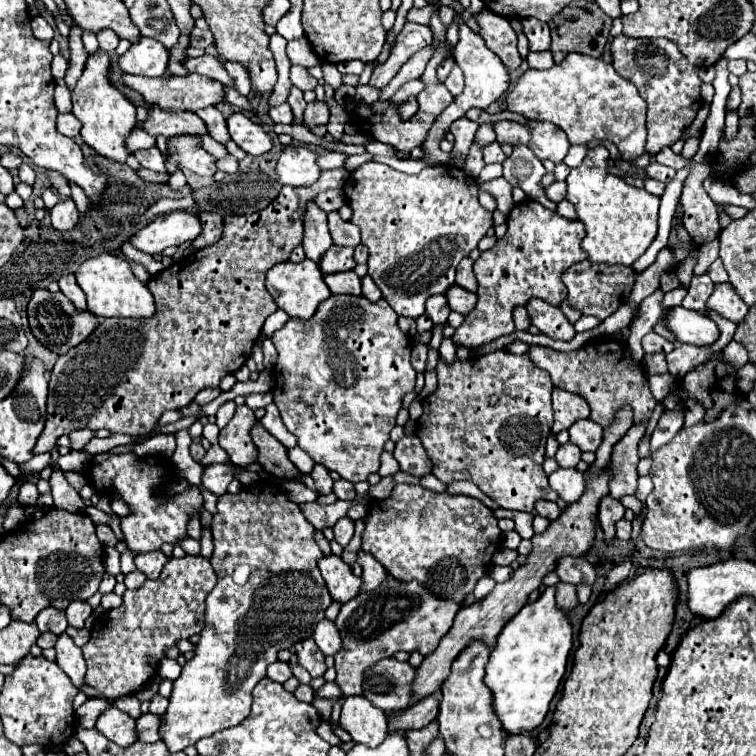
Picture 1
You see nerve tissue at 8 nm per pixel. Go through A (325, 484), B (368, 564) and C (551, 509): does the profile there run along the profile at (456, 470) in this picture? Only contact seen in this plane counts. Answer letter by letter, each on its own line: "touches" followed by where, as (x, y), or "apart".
A: apart
B: apart
C: touches (542, 498)

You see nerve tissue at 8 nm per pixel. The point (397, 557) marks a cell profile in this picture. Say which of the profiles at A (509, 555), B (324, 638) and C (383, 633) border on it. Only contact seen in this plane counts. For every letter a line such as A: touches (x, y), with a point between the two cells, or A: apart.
A: touches (493, 554)
B: apart
C: touches (426, 586)

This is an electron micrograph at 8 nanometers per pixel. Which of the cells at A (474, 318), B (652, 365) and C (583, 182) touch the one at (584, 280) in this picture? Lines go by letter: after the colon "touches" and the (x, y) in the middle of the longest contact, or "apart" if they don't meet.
A: touches (562, 275)
B: apart
C: touches (608, 263)

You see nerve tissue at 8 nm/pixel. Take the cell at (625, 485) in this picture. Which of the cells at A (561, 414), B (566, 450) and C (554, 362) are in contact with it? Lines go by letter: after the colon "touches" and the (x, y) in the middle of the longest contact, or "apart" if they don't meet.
A: apart
B: apart
C: touches (640, 421)

